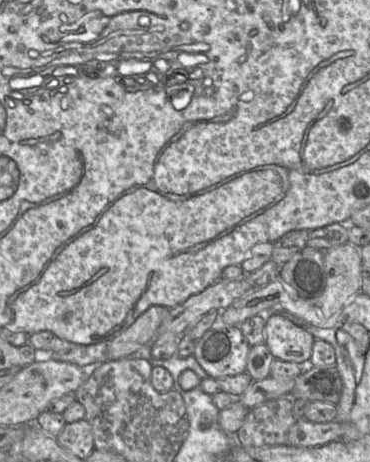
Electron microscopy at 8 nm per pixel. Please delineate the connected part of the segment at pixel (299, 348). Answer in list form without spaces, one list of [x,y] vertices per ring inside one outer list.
[[[282,315],[266,318],[265,344],[274,358],[308,365],[315,340],[305,328]]]

